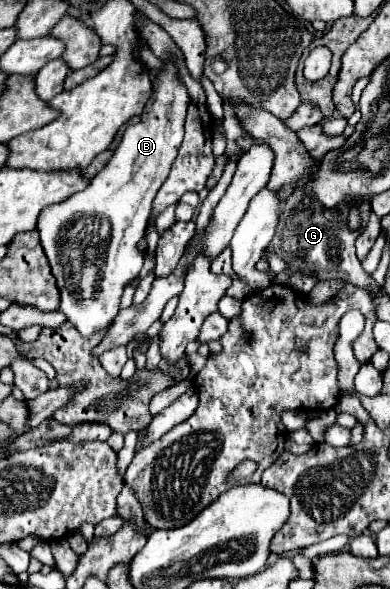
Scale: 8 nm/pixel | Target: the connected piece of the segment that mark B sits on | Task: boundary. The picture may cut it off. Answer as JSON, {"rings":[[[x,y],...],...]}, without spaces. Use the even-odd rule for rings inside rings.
{"rings":[[[166,62],[166,68],[160,70],[158,80],[154,82],[152,96],[142,112],[140,124],[126,128],[120,146],[114,150],[114,156],[98,172],[98,176],[82,192],[76,192],[64,202],[52,204],[40,212],[36,230],[40,232],[40,243],[51,270],[52,266],[62,266],[62,262],[58,260],[62,258],[61,247],[64,245],[65,232],[78,218],[86,218],[82,210],[96,210],[96,216],[102,216],[102,220],[110,220],[111,234],[107,243],[105,241],[106,258],[102,262],[102,280],[100,280],[100,288],[94,292],[94,298],[80,302],[74,280],[66,276],[55,278],[60,290],[59,310],[84,336],[96,334],[114,322],[120,310],[120,298],[124,286],[130,280],[134,280],[142,270],[144,256],[138,250],[138,242],[144,236],[148,224],[146,221],[152,209],[152,200],[160,190],[160,186],[164,184],[184,138],[184,118],[190,98],[186,86],[180,82],[176,72],[178,72],[176,66],[172,62]],[[66,282],[74,288],[66,288]]]}

